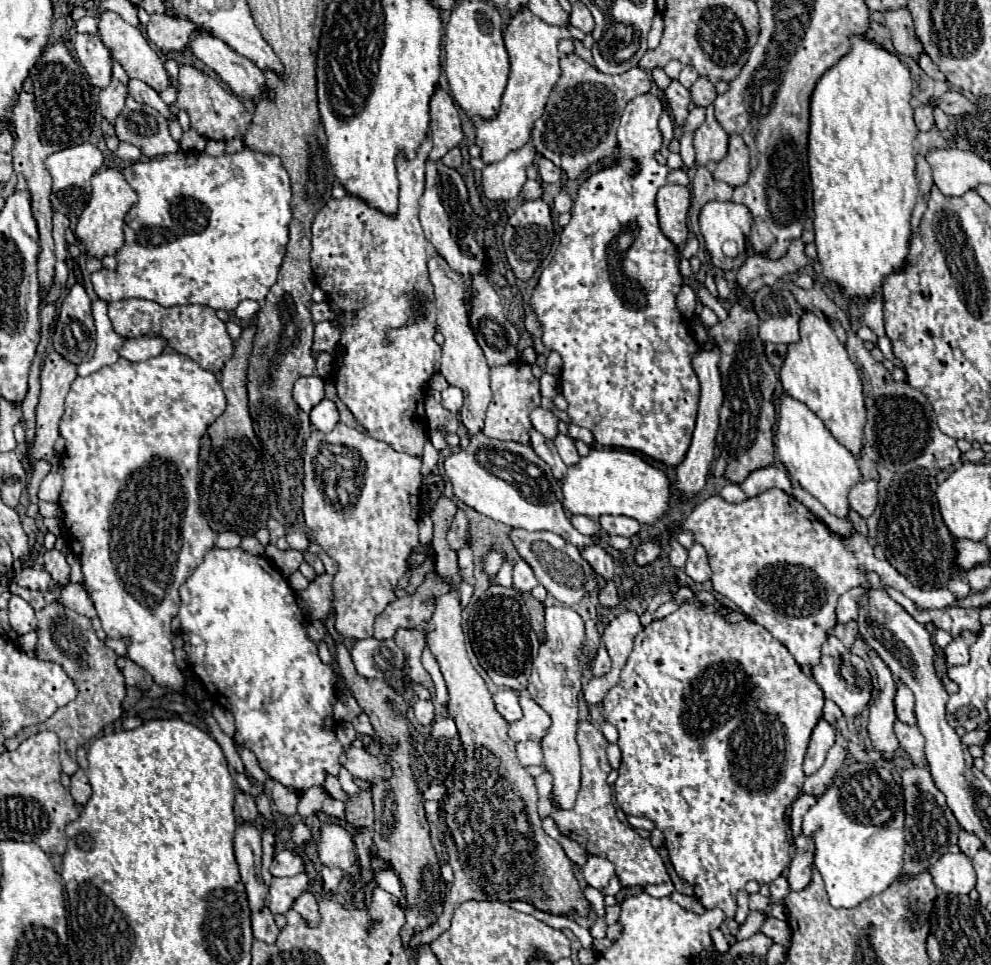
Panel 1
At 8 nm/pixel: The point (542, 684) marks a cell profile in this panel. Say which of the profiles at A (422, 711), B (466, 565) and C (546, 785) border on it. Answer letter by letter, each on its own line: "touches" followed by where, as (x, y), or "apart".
A: apart
B: apart
C: touches (552, 778)

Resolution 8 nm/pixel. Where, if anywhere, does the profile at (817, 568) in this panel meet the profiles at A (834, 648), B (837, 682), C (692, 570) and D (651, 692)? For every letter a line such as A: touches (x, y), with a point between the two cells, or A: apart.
A: touches (822, 645)
B: touches (817, 662)
C: touches (707, 558)
D: touches (775, 638)

